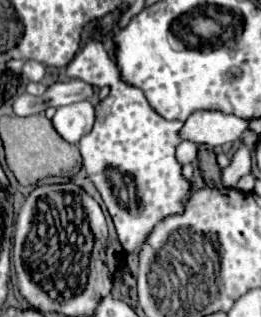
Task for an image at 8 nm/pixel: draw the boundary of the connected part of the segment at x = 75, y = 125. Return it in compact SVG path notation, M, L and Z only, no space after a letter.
M87 100L59 106L51 122L61 138L71 144L77 144L93 128L93 106Z

